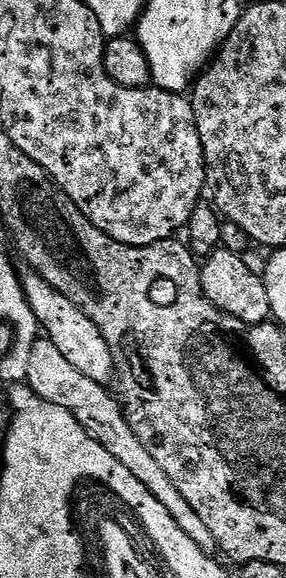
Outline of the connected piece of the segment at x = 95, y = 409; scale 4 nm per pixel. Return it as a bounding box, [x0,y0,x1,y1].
[26,337,218,556]

